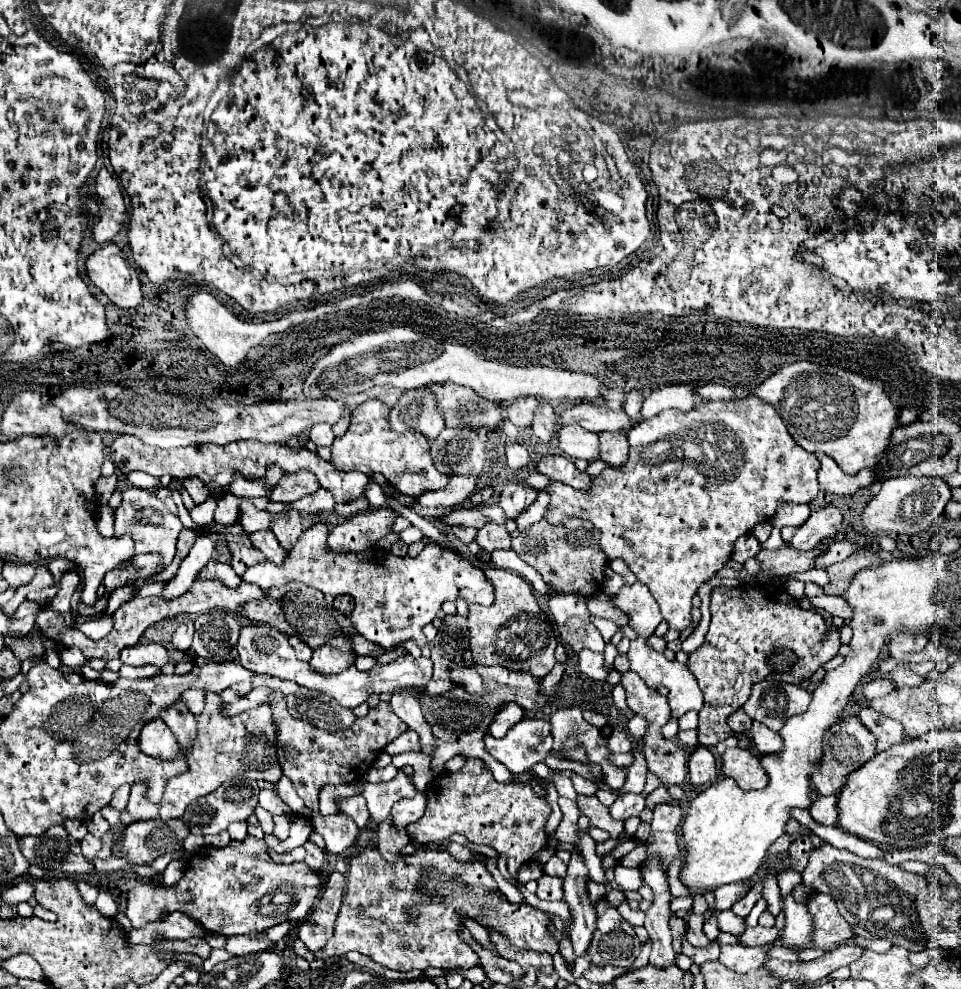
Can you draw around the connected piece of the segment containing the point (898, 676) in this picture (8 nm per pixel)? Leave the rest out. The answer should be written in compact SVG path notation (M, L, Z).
M898 668L898 670L894 670L894 672L890 674L890 678L892 678L892 682L896 684L896 688L902 688L902 686L916 686L916 684L920 684L920 682L924 680L922 676L910 672L908 668Z

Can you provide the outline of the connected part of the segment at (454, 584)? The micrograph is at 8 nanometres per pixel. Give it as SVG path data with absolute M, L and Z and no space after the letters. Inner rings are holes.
M314 524L304 530L304 536L298 538L284 564L276 566L268 560L254 564L246 570L242 580L256 584L262 590L296 580L324 594L350 594L354 598L350 620L356 632L384 648L396 648L408 640L414 640L422 650L426 646L422 628L434 620L446 600L462 598L466 604L482 606L490 606L494 600L494 588L488 580L484 580L484 572L480 568L472 566L468 558L442 550L436 544L428 544L416 558L398 558L378 546L362 552L334 552L326 542L328 534L328 524Z

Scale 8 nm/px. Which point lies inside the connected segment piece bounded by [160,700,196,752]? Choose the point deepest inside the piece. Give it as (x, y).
(177, 717)

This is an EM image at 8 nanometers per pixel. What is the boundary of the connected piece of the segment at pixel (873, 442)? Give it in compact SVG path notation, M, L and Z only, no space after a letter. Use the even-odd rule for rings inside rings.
M794 362L782 366L776 374L764 380L760 386L748 392L762 402L768 402L776 408L780 418L784 420L788 434L794 438L796 444L806 448L808 452L822 452L830 456L844 474L858 474L862 468L872 468L882 452L890 444L892 432L898 428L898 408L884 392L884 382L878 378L868 378L856 372L850 372L838 364L814 364L814 362Z

